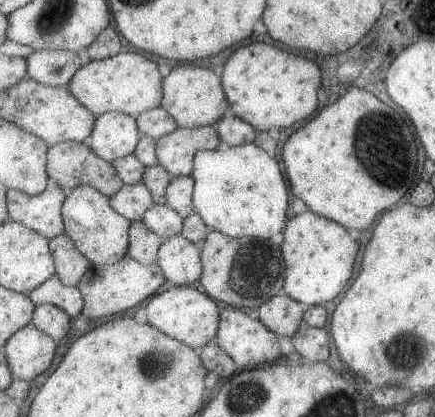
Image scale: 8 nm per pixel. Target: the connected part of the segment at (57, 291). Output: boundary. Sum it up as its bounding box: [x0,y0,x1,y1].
[29,275,85,317]

